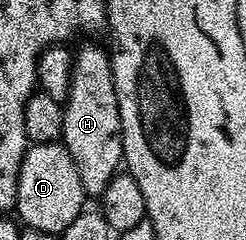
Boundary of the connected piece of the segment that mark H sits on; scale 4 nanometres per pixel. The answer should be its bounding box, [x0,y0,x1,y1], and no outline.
[61,45,123,198]

